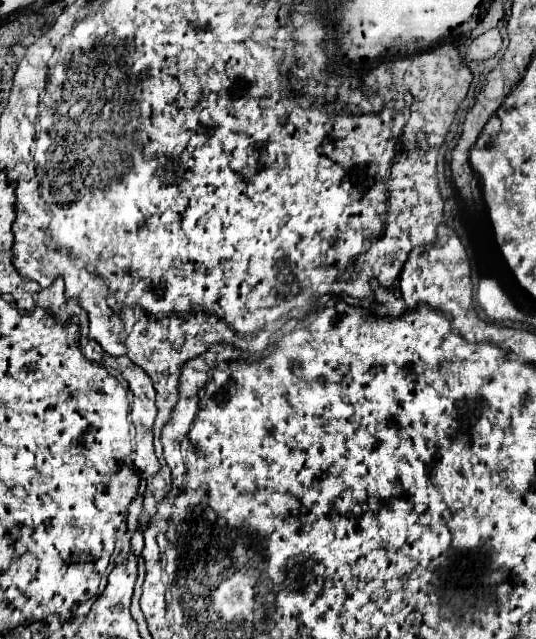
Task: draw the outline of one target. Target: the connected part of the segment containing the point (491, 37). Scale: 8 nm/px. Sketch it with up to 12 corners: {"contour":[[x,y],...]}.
{"contour":[[499,30],[473,40],[465,60],[487,60],[501,48]]}

